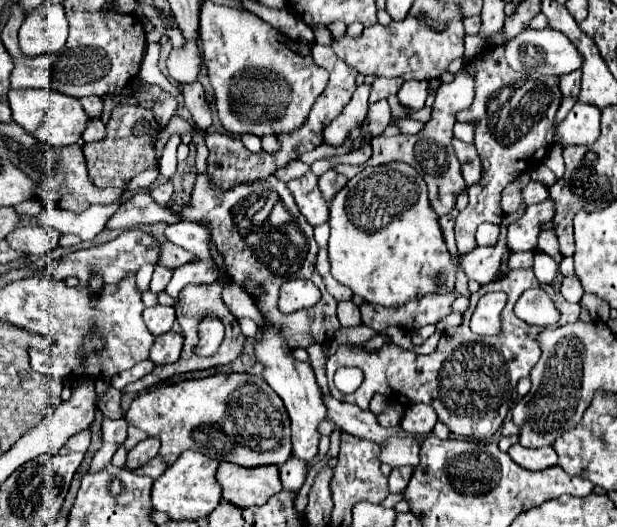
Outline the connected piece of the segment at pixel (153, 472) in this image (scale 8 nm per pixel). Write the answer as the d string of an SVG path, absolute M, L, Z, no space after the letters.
M156 456L156 458L152 458L148 464L144 464L142 468L138 468L138 470L134 470L133 472L138 472L138 474L146 474L146 476L150 476L152 480L156 480L156 478L158 478L164 470L166 470L166 464L162 464L160 456Z

